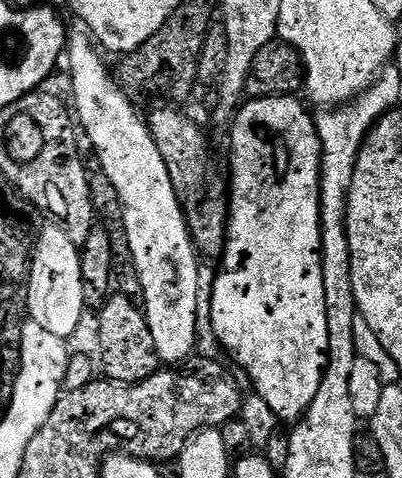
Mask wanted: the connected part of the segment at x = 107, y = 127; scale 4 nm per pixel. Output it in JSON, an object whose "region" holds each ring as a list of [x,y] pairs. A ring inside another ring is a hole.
{"region":[[[70,32],[67,37],[69,77],[73,80],[71,105],[80,128],[83,133],[85,128],[85,133],[97,152],[97,161],[101,164],[98,165],[100,172],[105,173],[107,179],[115,183],[115,191],[119,191],[119,199],[123,203],[127,243],[131,247],[133,262],[139,271],[139,283],[145,289],[143,312],[151,327],[151,339],[155,339],[155,351],[166,366],[177,367],[182,361],[188,361],[194,356],[196,349],[193,348],[197,345],[197,296],[201,293],[201,269],[197,266],[197,246],[193,244],[193,234],[189,232],[183,202],[171,183],[171,175],[167,175],[167,165],[163,163],[163,155],[159,155],[159,147],[151,135],[146,118],[142,114],[141,117],[137,114],[137,109],[133,106],[136,104],[128,93],[121,90],[121,86],[111,74],[110,66],[108,69],[101,62],[102,54],[94,38],[88,32],[80,32]]]}

